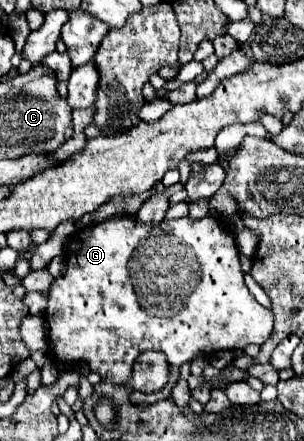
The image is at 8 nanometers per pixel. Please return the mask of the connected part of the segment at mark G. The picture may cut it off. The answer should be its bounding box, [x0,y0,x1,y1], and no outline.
[44,216,272,402]

